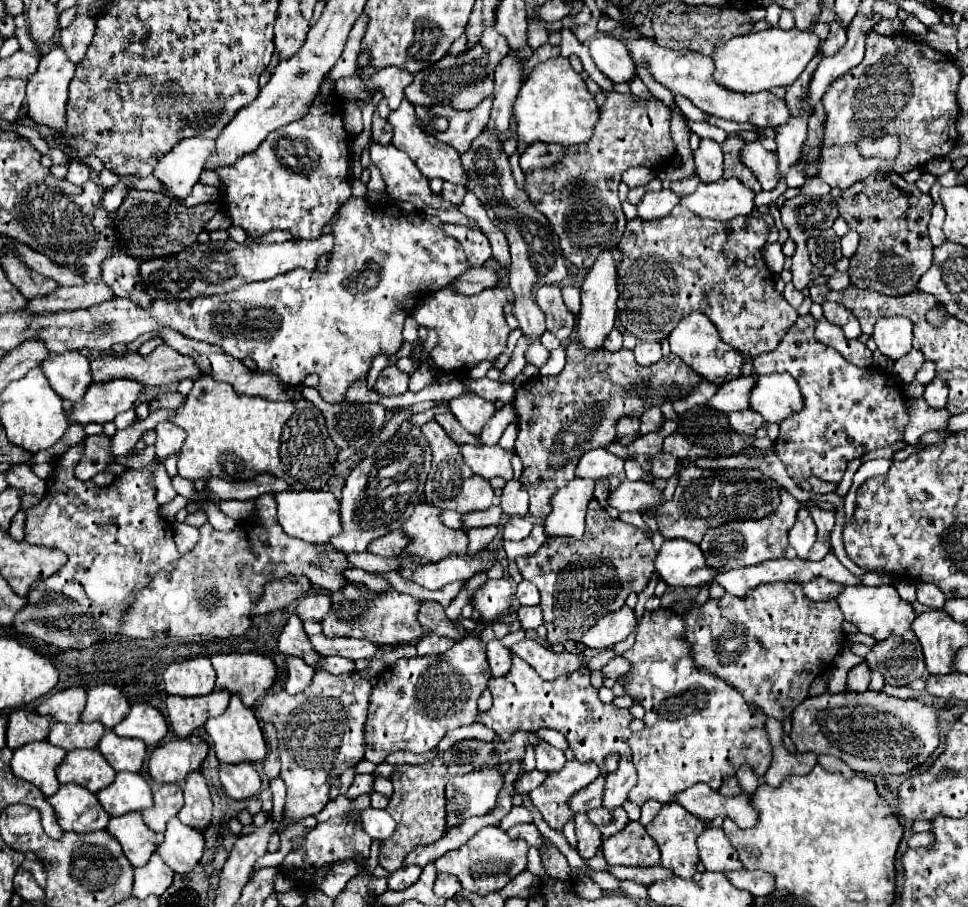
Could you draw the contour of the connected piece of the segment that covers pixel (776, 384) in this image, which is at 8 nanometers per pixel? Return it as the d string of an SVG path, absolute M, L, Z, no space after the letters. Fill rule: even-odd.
M789 374L759 376L755 390L751 390L751 408L759 412L767 424L781 424L791 414L803 410L803 394Z

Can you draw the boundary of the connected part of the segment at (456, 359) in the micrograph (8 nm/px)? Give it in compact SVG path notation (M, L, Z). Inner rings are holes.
M489 288L489 290L483 290L481 294L477 296L463 296L463 294L455 294L453 290L439 290L431 296L427 296L413 312L413 318L417 320L419 326L425 326L425 328L433 328L437 332L437 346L431 350L431 358L435 360L437 368L439 370L469 370L473 368L475 364L479 364L481 360L489 360L489 362L495 362L497 356L505 350L505 344L507 344L507 338L509 338L509 326L505 322L505 308L507 304L507 294L505 290L501 288Z

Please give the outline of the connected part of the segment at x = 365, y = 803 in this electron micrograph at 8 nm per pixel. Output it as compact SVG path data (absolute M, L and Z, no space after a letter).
M369 792L369 794L363 794L363 796L359 796L359 798L355 800L349 800L345 795L340 795L336 799L330 800L315 818L318 822L323 822L349 811L361 812L361 810L370 807L370 796L371 792Z

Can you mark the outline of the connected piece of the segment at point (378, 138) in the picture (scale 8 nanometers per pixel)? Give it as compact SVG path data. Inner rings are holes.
M375 109L372 121L372 138L381 145L387 145L392 141L393 129L386 119L382 119Z

